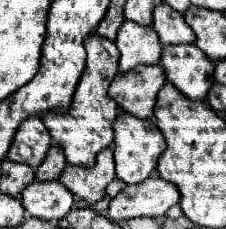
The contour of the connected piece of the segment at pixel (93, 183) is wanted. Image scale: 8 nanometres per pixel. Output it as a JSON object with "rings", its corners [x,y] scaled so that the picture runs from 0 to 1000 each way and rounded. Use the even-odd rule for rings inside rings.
{"rings":[[[465,646],[429,672],[429,707],[403,734],[314,725],[296,716],[261,786],[305,821],[323,847],[358,856],[385,891],[420,891],[465,856],[473,803],[509,777],[509,707],[500,707],[500,646]]]}

